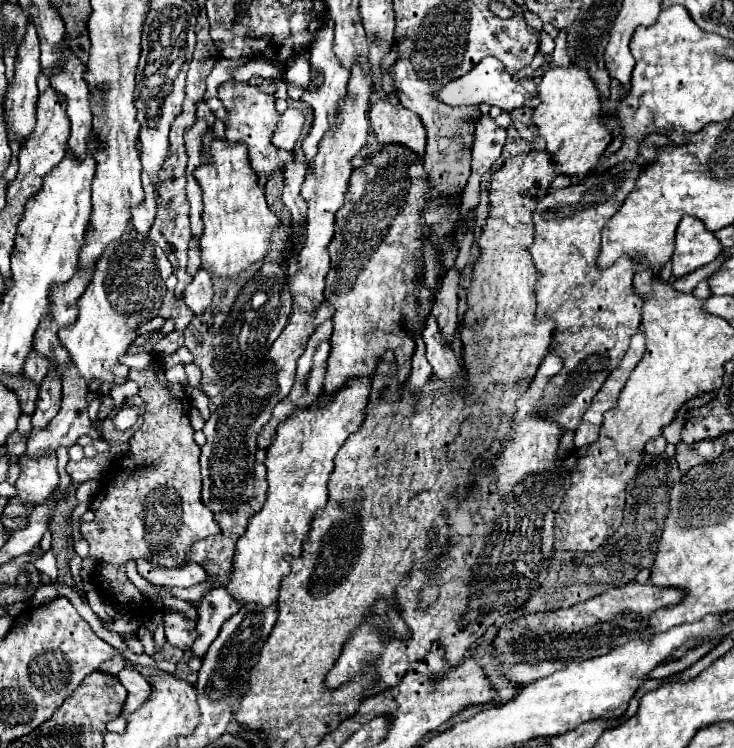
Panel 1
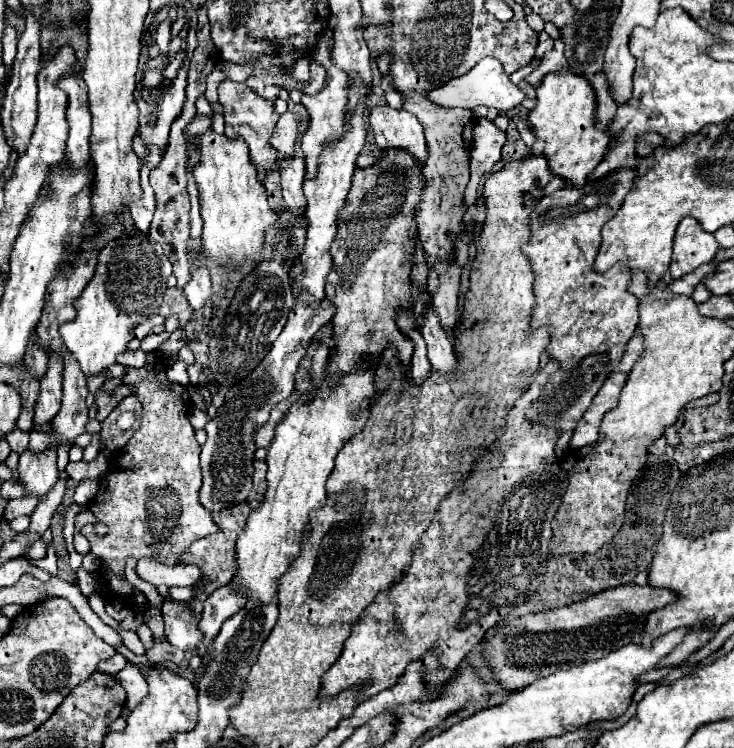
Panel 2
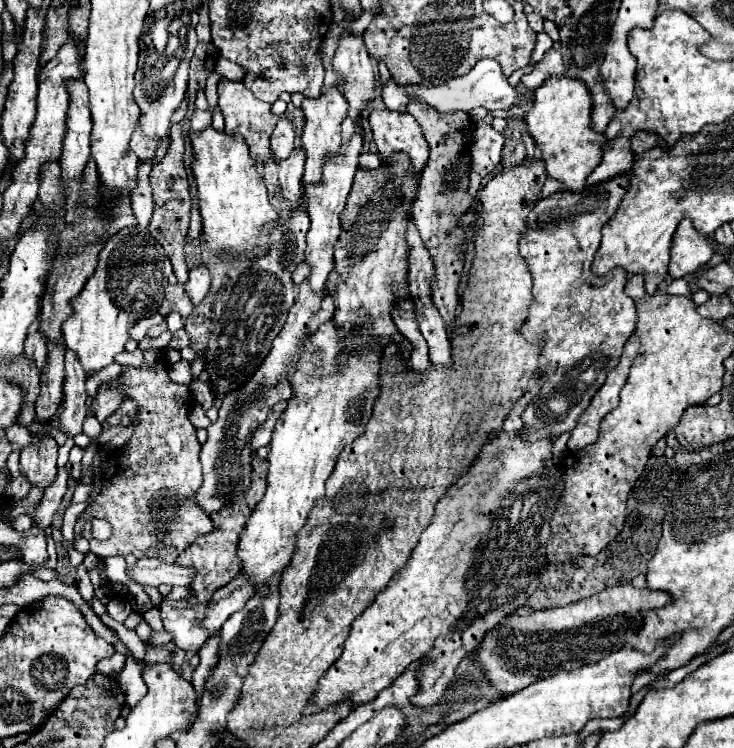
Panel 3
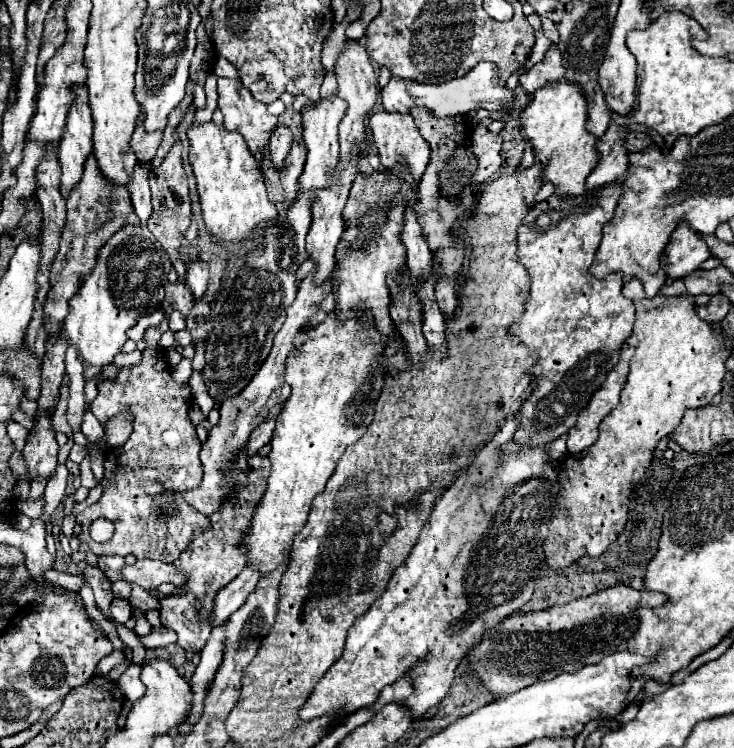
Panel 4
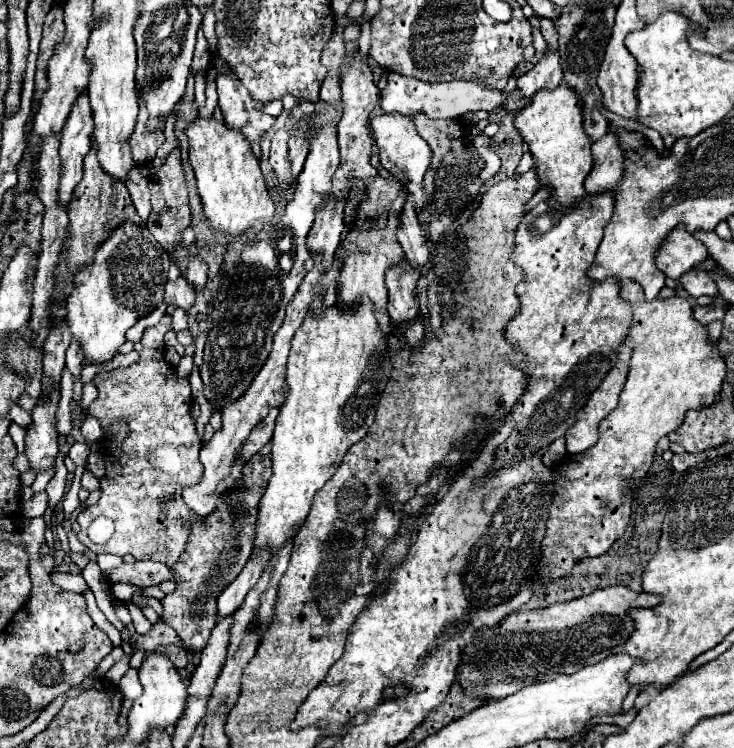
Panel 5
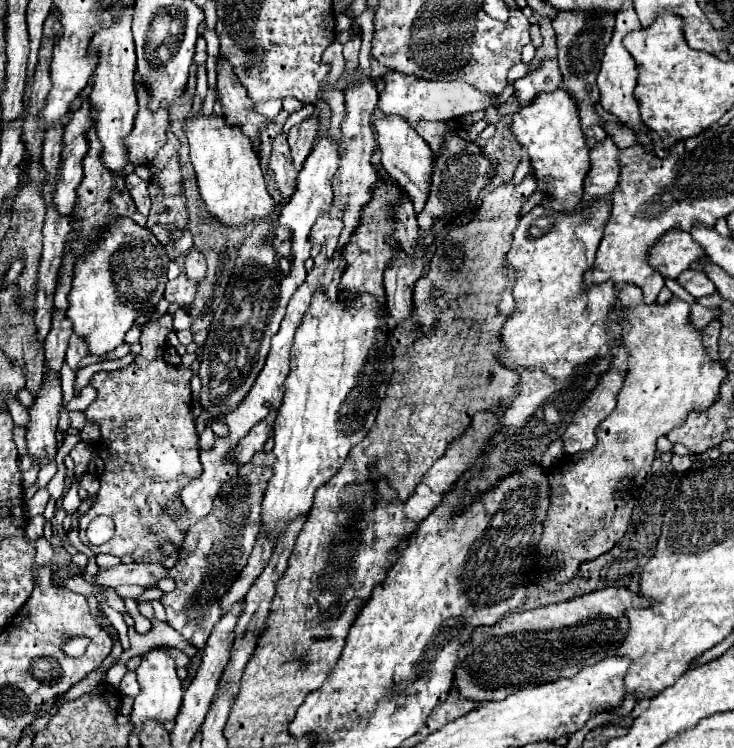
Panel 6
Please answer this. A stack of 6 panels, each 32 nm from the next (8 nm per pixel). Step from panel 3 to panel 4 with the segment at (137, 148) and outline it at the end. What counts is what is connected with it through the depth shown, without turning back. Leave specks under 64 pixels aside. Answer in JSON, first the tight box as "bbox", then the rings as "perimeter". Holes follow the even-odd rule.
{"bbox":[130,112,162,164],"perimeter":[[[140,112],[136,130],[134,130],[132,140],[130,140],[130,146],[132,146],[134,154],[136,154],[136,160],[140,164],[148,164],[154,158],[160,142],[162,142],[162,134],[158,134],[158,132],[154,132],[154,134],[144,132],[144,112]]]}

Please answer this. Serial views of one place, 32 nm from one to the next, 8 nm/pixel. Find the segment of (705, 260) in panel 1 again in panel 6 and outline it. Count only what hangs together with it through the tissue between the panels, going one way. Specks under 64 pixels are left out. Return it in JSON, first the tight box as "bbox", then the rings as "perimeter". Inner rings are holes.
{"bbox":[648,230,702,278],"perimeter":[[[672,230],[656,240],[656,244],[652,244],[648,262],[664,278],[678,278],[680,272],[688,270],[690,264],[698,262],[702,256],[702,246],[696,244],[688,232]]]}

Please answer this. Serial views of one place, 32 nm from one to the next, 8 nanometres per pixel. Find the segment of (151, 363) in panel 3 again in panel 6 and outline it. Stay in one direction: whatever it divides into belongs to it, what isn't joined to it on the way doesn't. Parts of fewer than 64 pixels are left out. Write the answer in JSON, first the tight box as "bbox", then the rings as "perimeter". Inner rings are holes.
{"bbox":[80,314,202,569],"perimeter":[[[162,314],[156,322],[142,328],[142,352],[132,364],[116,372],[96,372],[90,380],[98,396],[84,414],[86,422],[100,428],[96,454],[104,460],[104,472],[100,476],[100,490],[94,506],[80,518],[80,538],[92,552],[112,556],[128,554],[134,562],[163,563],[167,569],[176,564],[186,534],[176,526],[176,514],[184,512],[180,492],[202,472],[196,444],[198,434],[190,410],[192,370],[170,366],[162,358],[166,336],[172,332],[172,318],[172,314]],[[98,514],[110,516],[116,524],[116,532],[106,544],[90,546],[86,526]],[[164,540],[178,546],[172,556],[164,556],[158,550]]]}

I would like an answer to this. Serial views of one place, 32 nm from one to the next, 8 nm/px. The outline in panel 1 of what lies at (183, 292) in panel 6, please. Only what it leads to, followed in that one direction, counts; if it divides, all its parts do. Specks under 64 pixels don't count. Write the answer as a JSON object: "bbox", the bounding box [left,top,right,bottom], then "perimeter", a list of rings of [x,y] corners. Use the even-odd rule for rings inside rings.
{"bbox":[158,292,192,332],"perimeter":[[[166,292],[162,308],[160,308],[158,314],[162,318],[174,318],[178,332],[182,332],[188,326],[188,322],[192,320],[192,310],[188,310],[186,304],[184,304],[184,298],[176,296],[174,292]]]}

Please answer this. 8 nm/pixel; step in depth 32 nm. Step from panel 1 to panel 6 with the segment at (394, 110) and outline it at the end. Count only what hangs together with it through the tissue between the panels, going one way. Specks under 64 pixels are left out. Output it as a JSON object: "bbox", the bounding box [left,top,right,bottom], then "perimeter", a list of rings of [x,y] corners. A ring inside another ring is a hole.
{"bbox":[374,116,434,214],"perimeter":[[[386,116],[374,122],[376,136],[378,136],[378,146],[382,152],[382,166],[384,170],[394,178],[394,182],[400,184],[400,188],[412,198],[414,204],[414,214],[420,214],[428,190],[430,190],[430,176],[432,176],[432,166],[434,166],[434,152],[428,148],[428,144],[416,134],[416,130],[402,120],[400,116]]]}

